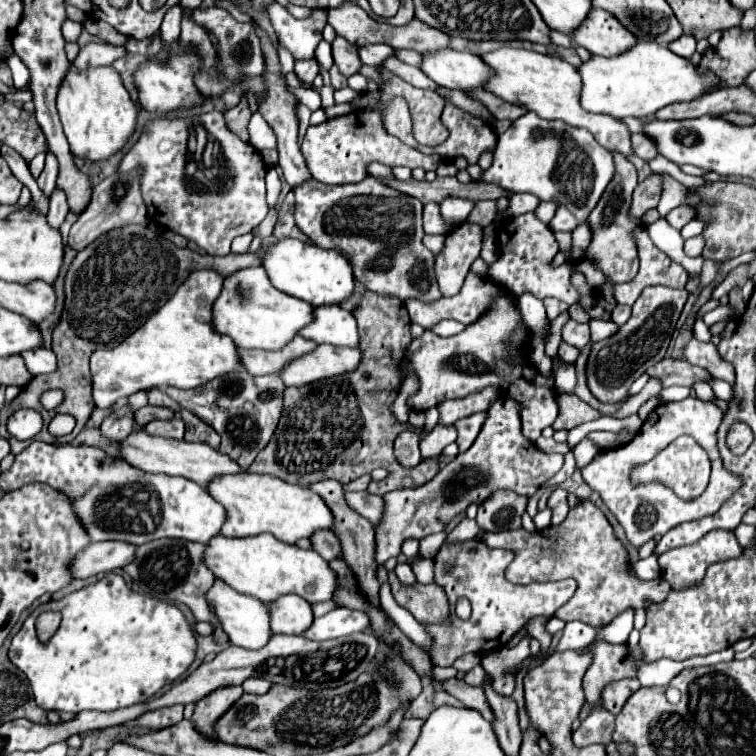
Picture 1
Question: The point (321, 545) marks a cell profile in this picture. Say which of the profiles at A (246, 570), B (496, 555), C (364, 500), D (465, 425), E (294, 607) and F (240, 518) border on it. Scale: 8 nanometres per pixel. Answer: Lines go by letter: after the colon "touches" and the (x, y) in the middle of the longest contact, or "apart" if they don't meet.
A: touches (320, 555)
B: apart
C: apart
D: apart
E: apart
F: touches (319, 530)

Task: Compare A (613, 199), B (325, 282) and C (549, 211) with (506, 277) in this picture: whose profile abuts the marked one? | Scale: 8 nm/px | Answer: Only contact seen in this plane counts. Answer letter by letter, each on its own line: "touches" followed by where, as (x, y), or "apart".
A: touches (598, 266)
B: apart
C: touches (540, 219)

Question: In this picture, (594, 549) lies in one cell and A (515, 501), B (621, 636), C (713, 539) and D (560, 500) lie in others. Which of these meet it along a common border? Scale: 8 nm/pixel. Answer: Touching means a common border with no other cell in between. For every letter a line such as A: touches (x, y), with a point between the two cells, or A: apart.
A: touches (503, 530)
B: touches (616, 616)
C: touches (666, 582)
D: touches (561, 521)

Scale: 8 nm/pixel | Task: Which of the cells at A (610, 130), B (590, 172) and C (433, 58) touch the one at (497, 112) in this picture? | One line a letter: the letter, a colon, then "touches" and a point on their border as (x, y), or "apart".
A: touches (504, 99)
B: touches (520, 116)
C: touches (475, 88)

